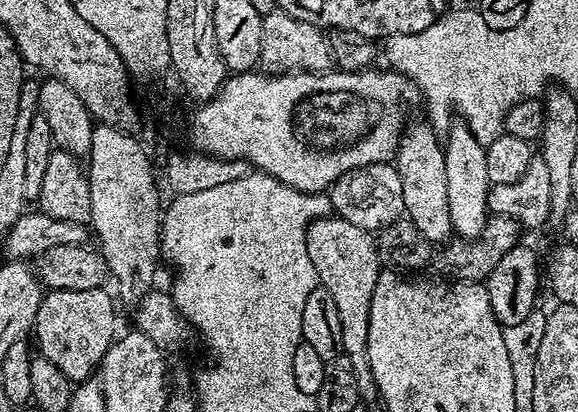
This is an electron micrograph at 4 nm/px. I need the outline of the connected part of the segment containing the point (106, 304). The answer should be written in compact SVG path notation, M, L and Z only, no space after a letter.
M107 289L70 292L48 290L40 299L34 327L35 345L39 353L50 360L74 384L84 382L99 371L100 362L118 337L116 330L116 306Z

